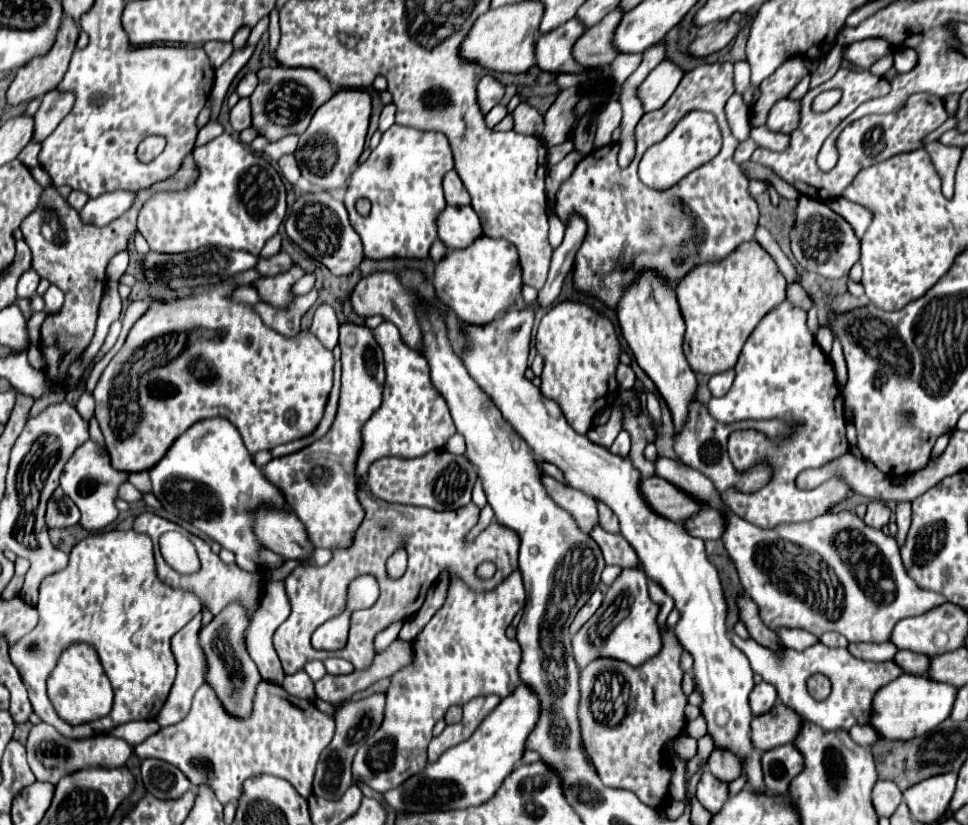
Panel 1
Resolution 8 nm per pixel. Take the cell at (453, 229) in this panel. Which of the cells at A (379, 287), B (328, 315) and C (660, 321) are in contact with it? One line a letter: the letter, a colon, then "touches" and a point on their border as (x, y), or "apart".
A: apart
B: apart
C: apart

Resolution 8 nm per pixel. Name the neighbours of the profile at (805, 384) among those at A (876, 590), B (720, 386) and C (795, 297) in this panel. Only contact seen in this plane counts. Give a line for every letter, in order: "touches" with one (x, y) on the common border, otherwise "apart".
A: touches (768, 526)
B: touches (729, 388)
C: touches (796, 305)

